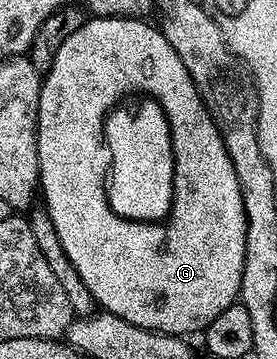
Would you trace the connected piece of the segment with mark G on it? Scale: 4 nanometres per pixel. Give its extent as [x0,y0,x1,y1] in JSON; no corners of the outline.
[35,16,247,335]

